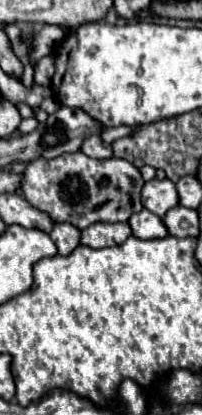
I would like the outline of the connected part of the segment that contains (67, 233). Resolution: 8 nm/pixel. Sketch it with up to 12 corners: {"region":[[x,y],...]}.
{"region":[[57,223],[51,239],[59,255],[71,255],[81,245],[81,231]]}

